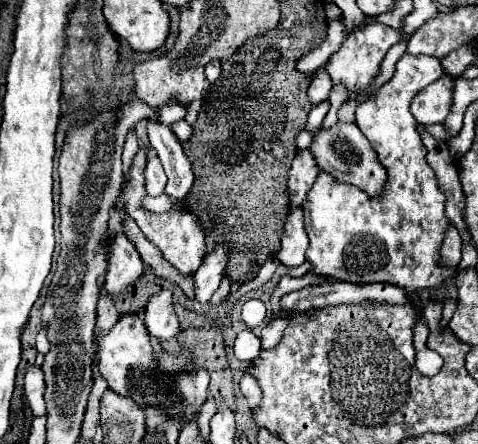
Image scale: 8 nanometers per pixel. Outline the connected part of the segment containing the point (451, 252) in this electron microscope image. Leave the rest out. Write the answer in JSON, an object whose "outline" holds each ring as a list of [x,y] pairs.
{"outline":[[[452,225],[446,233],[446,239],[444,239],[444,245],[440,249],[440,265],[442,267],[456,267],[460,263],[460,247],[462,247],[462,239],[456,231],[456,227]]]}

